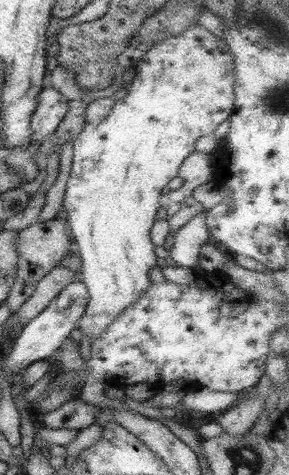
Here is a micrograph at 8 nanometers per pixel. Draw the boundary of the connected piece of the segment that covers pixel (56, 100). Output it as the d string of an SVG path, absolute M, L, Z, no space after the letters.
M51 87L42 88L29 117L29 141L38 145L60 125L67 110L67 99Z

